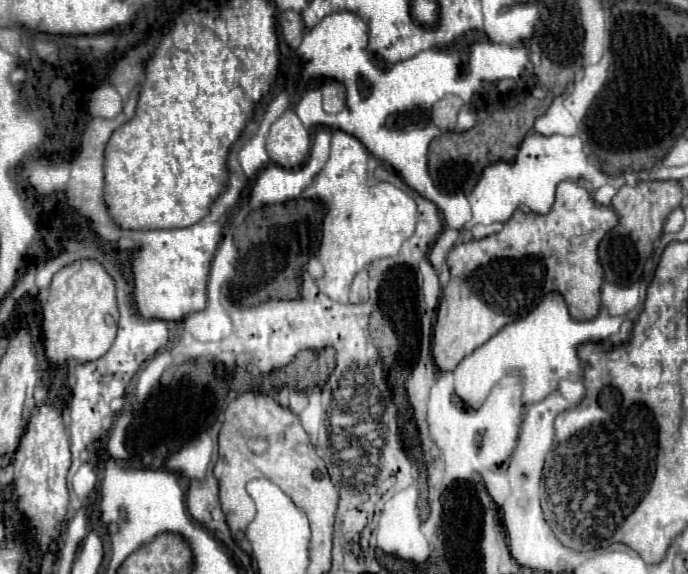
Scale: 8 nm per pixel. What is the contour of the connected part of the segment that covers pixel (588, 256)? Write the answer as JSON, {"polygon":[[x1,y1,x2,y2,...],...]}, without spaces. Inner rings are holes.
{"polygon":[[561,182,557,198,549,214,515,212,513,218,503,226,501,234,491,234,483,240,469,240,457,244,449,256,447,266,451,280,443,290,443,298,437,310,437,324,433,330,433,360,441,372,451,372,467,354,485,344,503,326,527,316,545,294,559,292,575,320,591,320,601,308,601,284,603,270,597,262,597,246,601,238,617,224,617,214,609,206,597,206,589,192,577,182]]}

